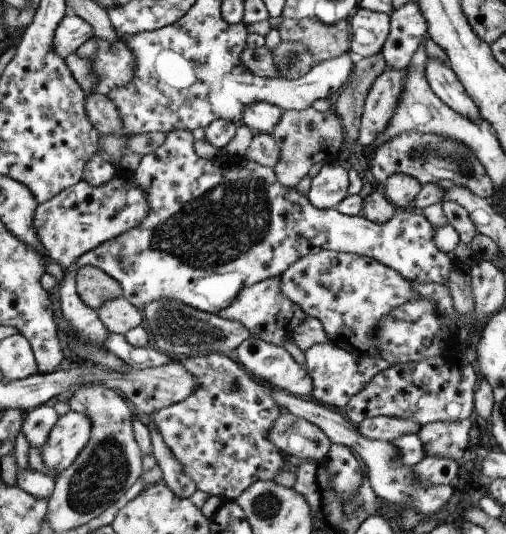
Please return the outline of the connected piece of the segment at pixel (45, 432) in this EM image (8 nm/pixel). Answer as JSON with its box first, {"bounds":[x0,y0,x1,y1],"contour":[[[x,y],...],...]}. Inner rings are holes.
{"bounds":[21,403,59,452],"contour":[[[51,403],[39,405],[27,411],[24,430],[21,430],[21,433],[29,447],[33,446],[41,452],[58,420],[59,416]]]}

